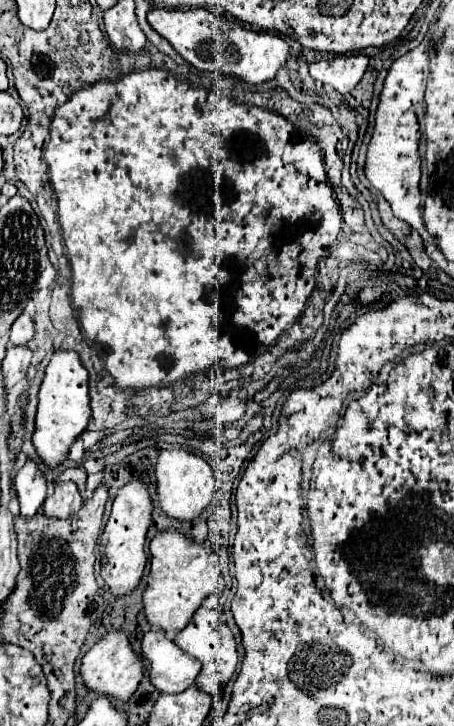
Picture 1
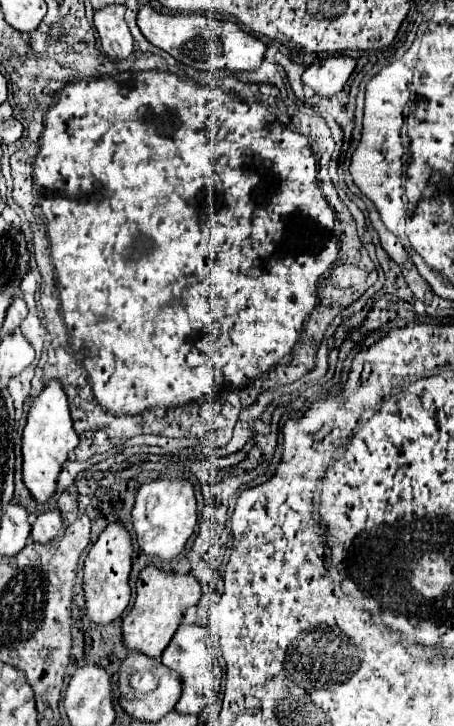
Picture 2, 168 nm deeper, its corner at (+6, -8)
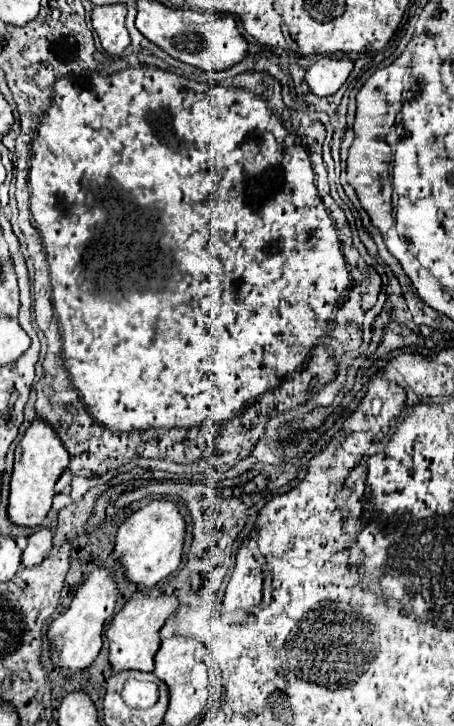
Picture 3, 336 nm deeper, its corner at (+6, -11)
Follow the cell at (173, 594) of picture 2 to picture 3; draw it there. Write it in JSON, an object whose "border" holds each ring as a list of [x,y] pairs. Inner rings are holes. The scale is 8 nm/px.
{"border":[[[137,590],[131,600],[123,606],[119,614],[115,614],[113,622],[107,628],[107,640],[109,640],[109,662],[115,672],[119,670],[143,670],[153,672],[153,656],[157,654],[157,648],[161,646],[159,630],[167,622],[169,616],[173,616],[179,608],[179,598],[175,594],[159,594],[157,598],[149,596],[143,590]]]}

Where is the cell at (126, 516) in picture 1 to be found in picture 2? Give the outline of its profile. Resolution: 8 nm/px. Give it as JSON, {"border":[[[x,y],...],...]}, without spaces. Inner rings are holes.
{"border":[[[121,523],[107,525],[107,529],[97,539],[97,543],[91,547],[91,551],[85,559],[85,567],[83,567],[83,593],[85,593],[85,615],[93,623],[107,625],[107,623],[115,621],[129,605],[131,555],[133,555],[131,537]]]}

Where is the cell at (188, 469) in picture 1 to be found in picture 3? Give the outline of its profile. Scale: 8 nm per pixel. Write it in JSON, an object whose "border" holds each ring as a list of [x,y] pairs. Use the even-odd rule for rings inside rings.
{"border":[[[159,498],[151,500],[147,506],[135,510],[119,528],[113,558],[125,566],[127,580],[153,588],[157,582],[167,578],[181,564],[181,550],[185,542],[187,522],[173,500]]]}

